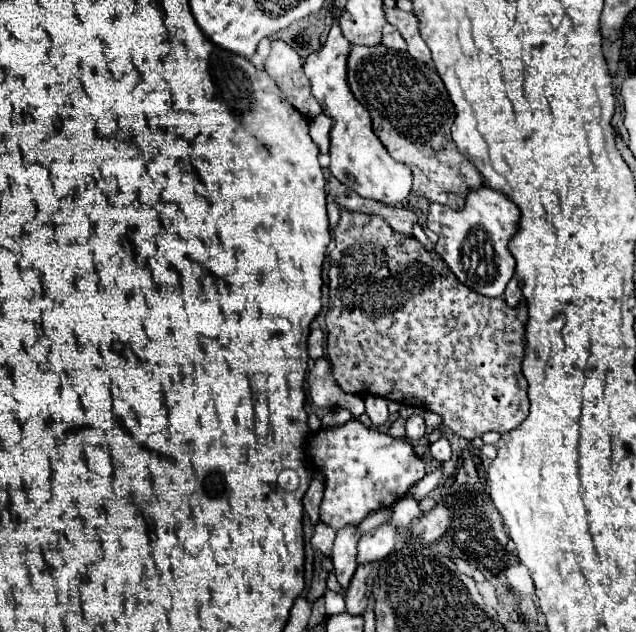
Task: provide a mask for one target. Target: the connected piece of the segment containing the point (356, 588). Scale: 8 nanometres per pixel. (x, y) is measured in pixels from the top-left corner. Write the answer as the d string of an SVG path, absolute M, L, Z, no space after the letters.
M361 564L361 566L357 566L355 576L353 576L353 580L349 584L349 590L345 594L349 614L357 616L357 614L365 612L367 598L369 598L369 592L373 588L373 580L377 576L377 570L379 570L379 564Z

